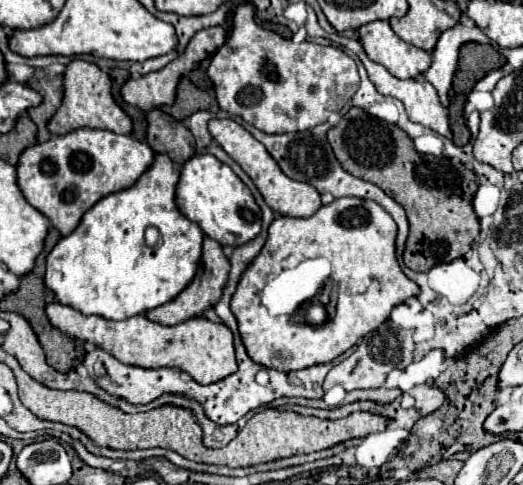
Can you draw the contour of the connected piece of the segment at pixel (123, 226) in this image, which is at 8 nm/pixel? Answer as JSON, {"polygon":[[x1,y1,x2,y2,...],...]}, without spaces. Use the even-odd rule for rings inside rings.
{"polygon":[[156,155,150,169,138,179,134,187,100,199,90,211,84,213,74,233,58,241,58,245,46,257,44,281,46,287,56,293,56,299,62,305,70,305,72,309,84,315,98,315,104,319,122,321,134,315,146,315,146,311,172,301,180,291,184,291,192,283,200,267,204,233,176,207,174,195,178,179,180,171,174,169,172,159,168,159,168,155],[146,227,156,227,160,231,160,245,156,249,150,249,144,243]]}

